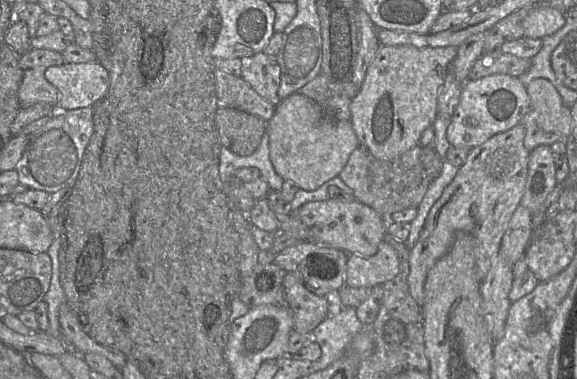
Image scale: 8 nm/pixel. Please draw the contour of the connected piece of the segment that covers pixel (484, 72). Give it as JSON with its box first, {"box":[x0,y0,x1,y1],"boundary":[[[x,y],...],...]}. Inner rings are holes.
{"box":[468,49,531,80],"boundary":[[[496,49],[485,52],[469,71],[468,80],[477,80],[493,74],[507,74],[519,77],[531,66],[531,58],[520,58]]]}

